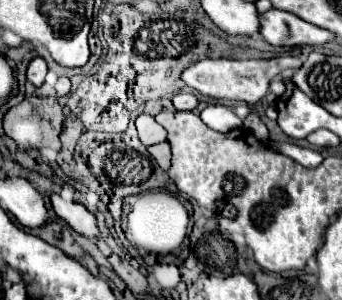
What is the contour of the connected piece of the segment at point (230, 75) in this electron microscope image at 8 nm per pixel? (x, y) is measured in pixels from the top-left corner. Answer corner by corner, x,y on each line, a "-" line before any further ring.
275,57
275,59
251,59
251,61
235,61
235,59
203,59
191,65
189,69
183,71
181,79
197,89
199,93
207,97
217,97
217,99
233,99
233,101
245,101
249,105
257,105
267,89
269,81
277,75
281,75
285,69
299,69
301,59
299,57

